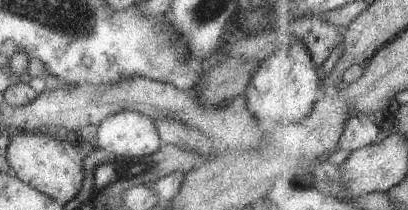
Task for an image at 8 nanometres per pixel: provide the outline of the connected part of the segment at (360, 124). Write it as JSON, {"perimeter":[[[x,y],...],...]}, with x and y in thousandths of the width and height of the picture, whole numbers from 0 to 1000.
{"perimeter":[[[870,533],[846,590],[846,619],[824,710],[853,714],[860,729],[912,686],[919,657],[929,648],[929,600],[919,590],[914,552]]]}

